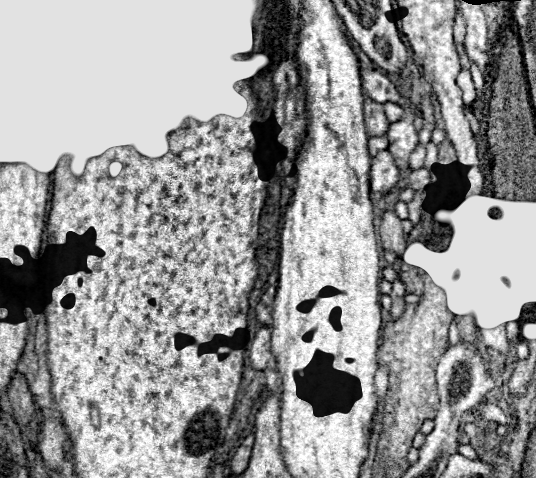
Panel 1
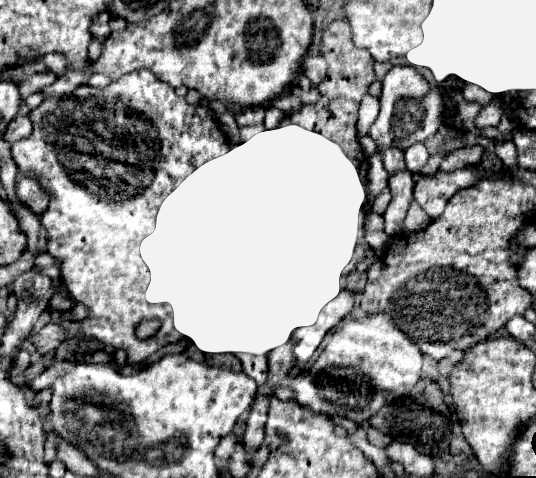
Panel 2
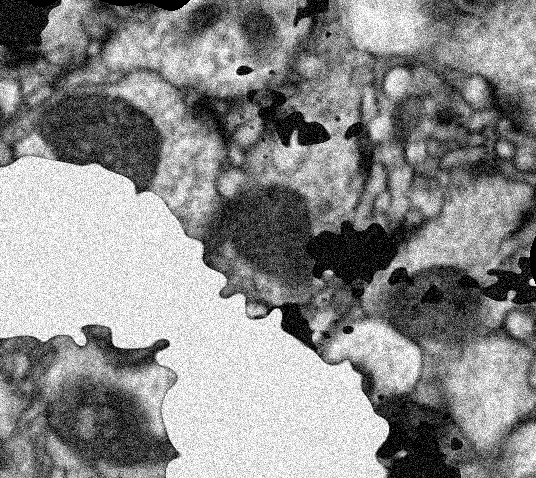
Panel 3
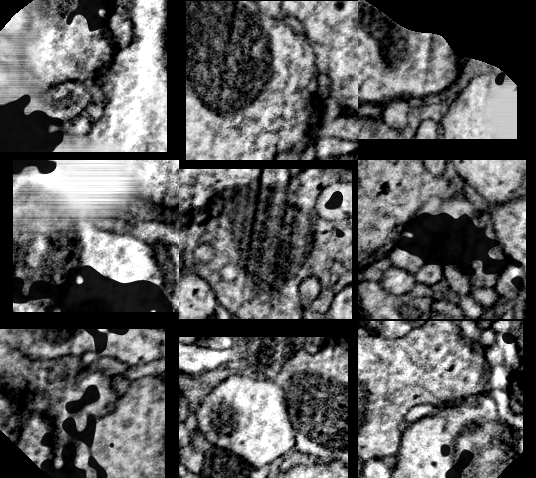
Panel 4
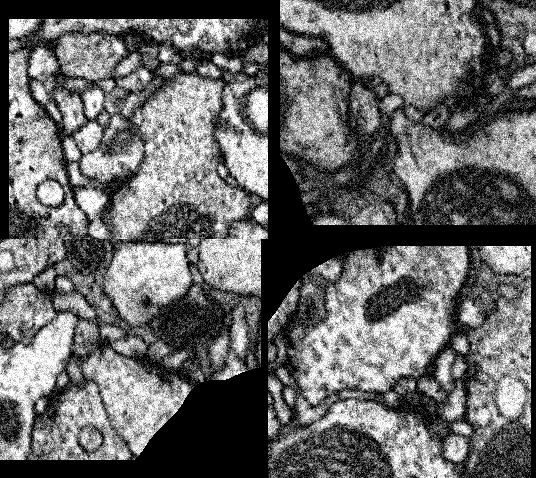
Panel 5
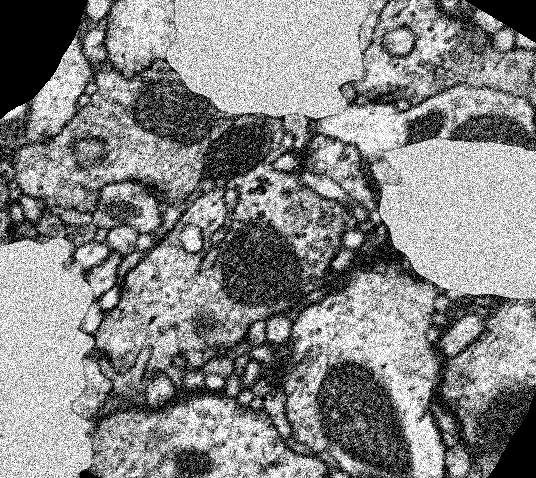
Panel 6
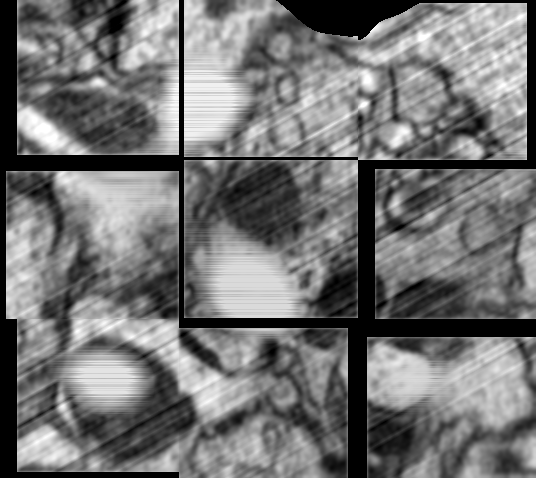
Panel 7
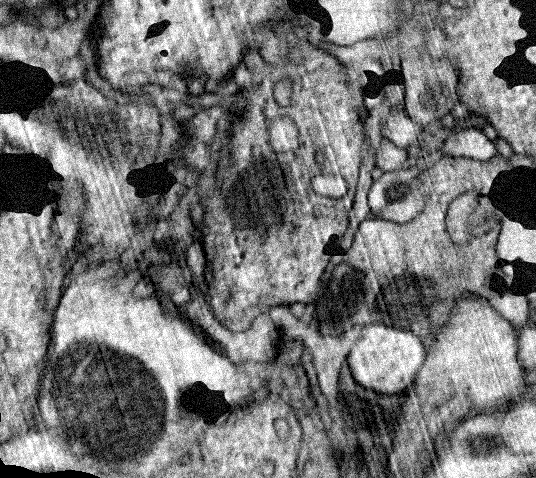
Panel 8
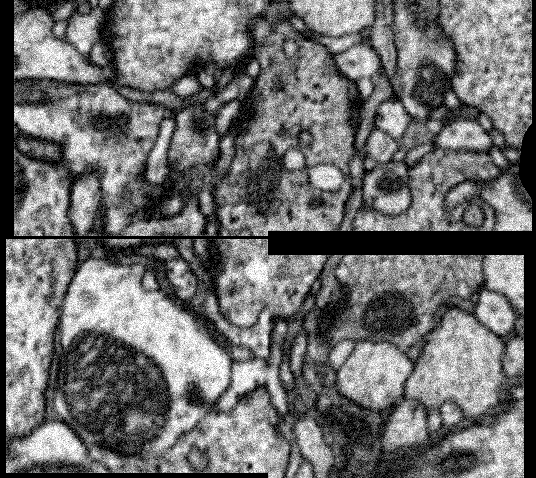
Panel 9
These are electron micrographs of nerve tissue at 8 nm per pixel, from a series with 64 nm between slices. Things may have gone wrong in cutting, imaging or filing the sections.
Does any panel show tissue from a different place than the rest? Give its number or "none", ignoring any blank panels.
1

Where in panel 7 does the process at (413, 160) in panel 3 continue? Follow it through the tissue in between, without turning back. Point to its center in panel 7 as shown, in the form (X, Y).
(400, 135)

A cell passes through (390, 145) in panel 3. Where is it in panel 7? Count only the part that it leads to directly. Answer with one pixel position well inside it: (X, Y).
(383, 115)

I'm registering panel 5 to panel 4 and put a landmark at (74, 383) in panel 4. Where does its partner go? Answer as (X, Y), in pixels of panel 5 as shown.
(62, 434)

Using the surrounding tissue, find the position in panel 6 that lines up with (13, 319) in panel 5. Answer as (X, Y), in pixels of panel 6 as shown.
(341, 170)

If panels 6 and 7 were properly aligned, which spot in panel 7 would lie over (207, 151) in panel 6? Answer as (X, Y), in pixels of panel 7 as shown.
(383, 292)

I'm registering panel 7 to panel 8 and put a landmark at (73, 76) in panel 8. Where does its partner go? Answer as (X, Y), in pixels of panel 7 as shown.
(89, 71)

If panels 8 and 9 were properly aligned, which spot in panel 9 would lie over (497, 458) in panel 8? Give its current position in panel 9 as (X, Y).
(484, 474)

